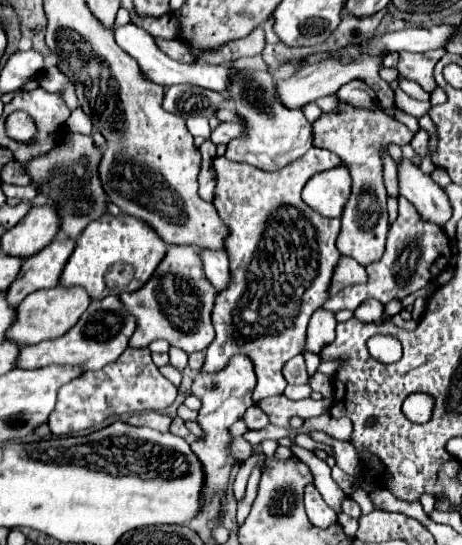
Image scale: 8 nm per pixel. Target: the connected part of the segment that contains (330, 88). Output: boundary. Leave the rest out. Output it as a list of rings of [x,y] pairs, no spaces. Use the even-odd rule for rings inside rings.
[[[361,54],[361,58],[357,58],[357,60],[353,60],[353,62],[341,62],[339,58],[325,58],[325,62],[317,62],[317,64],[305,66],[303,70],[295,72],[289,80],[279,80],[279,82],[277,82],[279,98],[281,98],[281,102],[283,102],[285,106],[289,106],[289,108],[301,108],[301,106],[305,106],[305,104],[309,104],[309,102],[315,102],[317,98],[335,94],[343,84],[347,84],[347,82],[351,82],[351,80],[363,80],[365,84],[369,84],[369,86],[375,90],[377,100],[379,100],[383,106],[395,108],[391,86],[387,86],[387,84],[379,78],[379,68],[381,68],[383,56],[385,56],[385,54],[379,54],[379,56]]]

